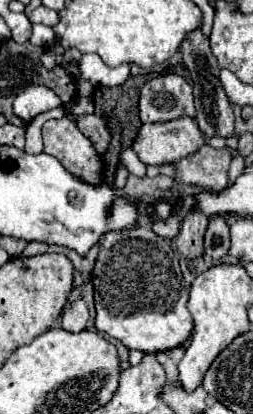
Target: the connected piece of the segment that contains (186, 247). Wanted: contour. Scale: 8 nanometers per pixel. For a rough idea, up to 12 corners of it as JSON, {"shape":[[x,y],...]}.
{"shape":[[197,208],[183,216],[175,244],[185,258],[203,254],[209,218]]}

